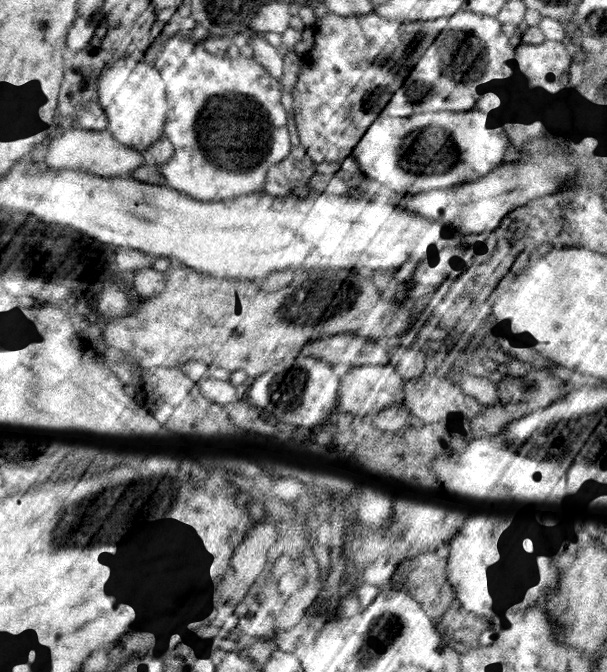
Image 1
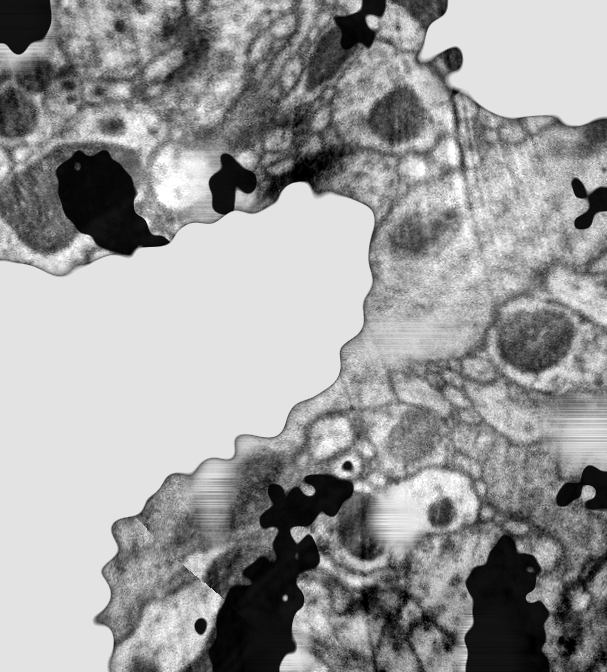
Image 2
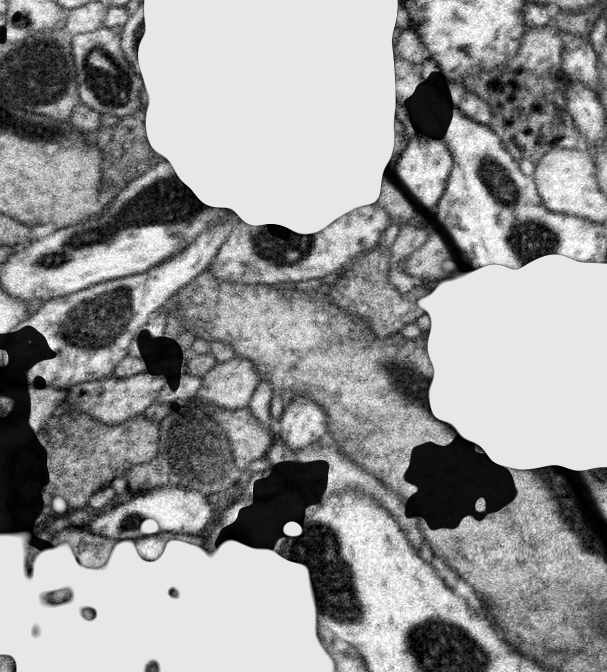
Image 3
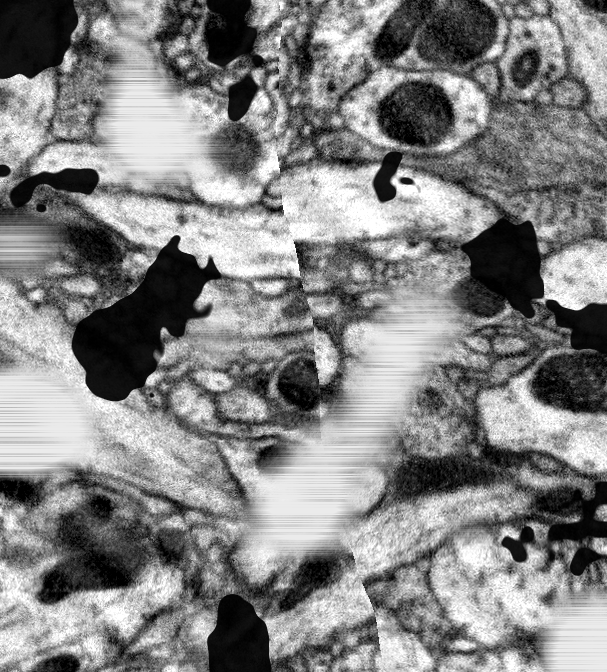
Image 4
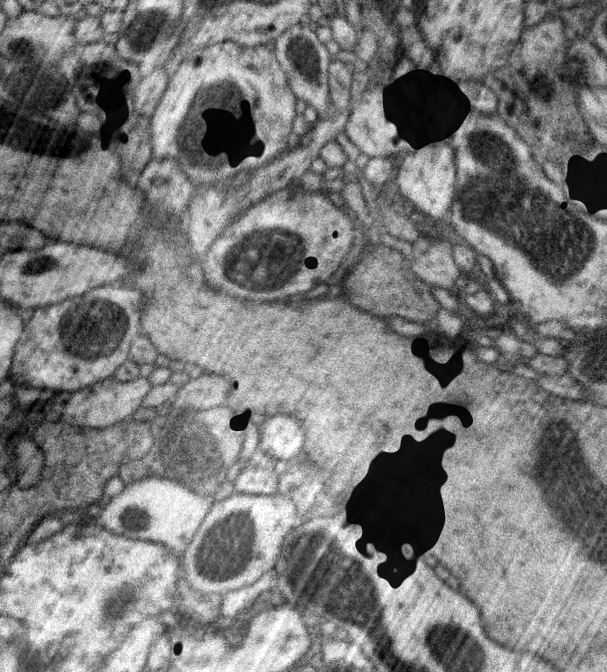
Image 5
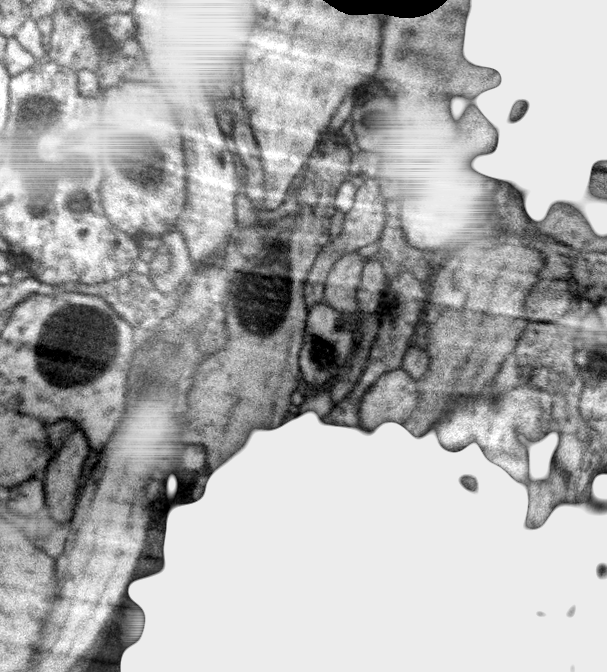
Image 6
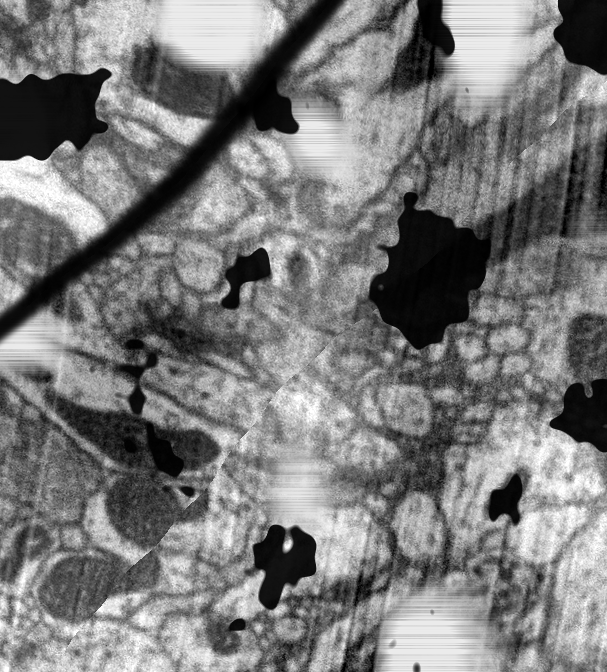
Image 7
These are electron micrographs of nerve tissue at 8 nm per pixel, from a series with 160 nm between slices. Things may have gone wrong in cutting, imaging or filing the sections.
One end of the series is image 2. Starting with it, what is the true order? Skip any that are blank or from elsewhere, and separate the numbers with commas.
2, 5, 3, 7, 4, 1, 6

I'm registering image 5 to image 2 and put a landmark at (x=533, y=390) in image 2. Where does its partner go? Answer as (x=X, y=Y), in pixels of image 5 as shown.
(x=79, y=383)

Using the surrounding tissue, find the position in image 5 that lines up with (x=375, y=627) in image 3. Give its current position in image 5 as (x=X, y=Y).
(x=376, y=614)

